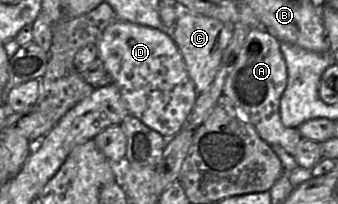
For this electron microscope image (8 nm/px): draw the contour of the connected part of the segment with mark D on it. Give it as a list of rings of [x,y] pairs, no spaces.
[[[118,18],[103,31],[95,45],[98,58],[118,87],[130,114],[166,139],[176,135],[188,120],[199,93],[172,37],[159,29]]]

